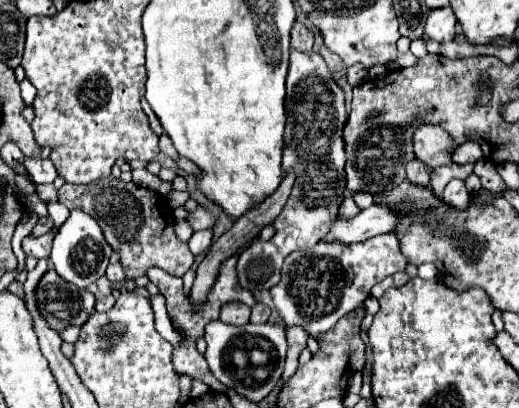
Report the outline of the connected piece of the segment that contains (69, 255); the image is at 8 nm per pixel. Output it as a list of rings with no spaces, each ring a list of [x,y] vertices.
[[[71,211],[69,219],[61,225],[59,233],[53,239],[53,249],[51,249],[51,263],[55,271],[69,283],[79,285],[81,289],[87,289],[87,285],[95,283],[101,275],[105,275],[105,269],[109,265],[111,257],[111,247],[103,239],[103,233],[93,217],[89,217],[83,211]]]

